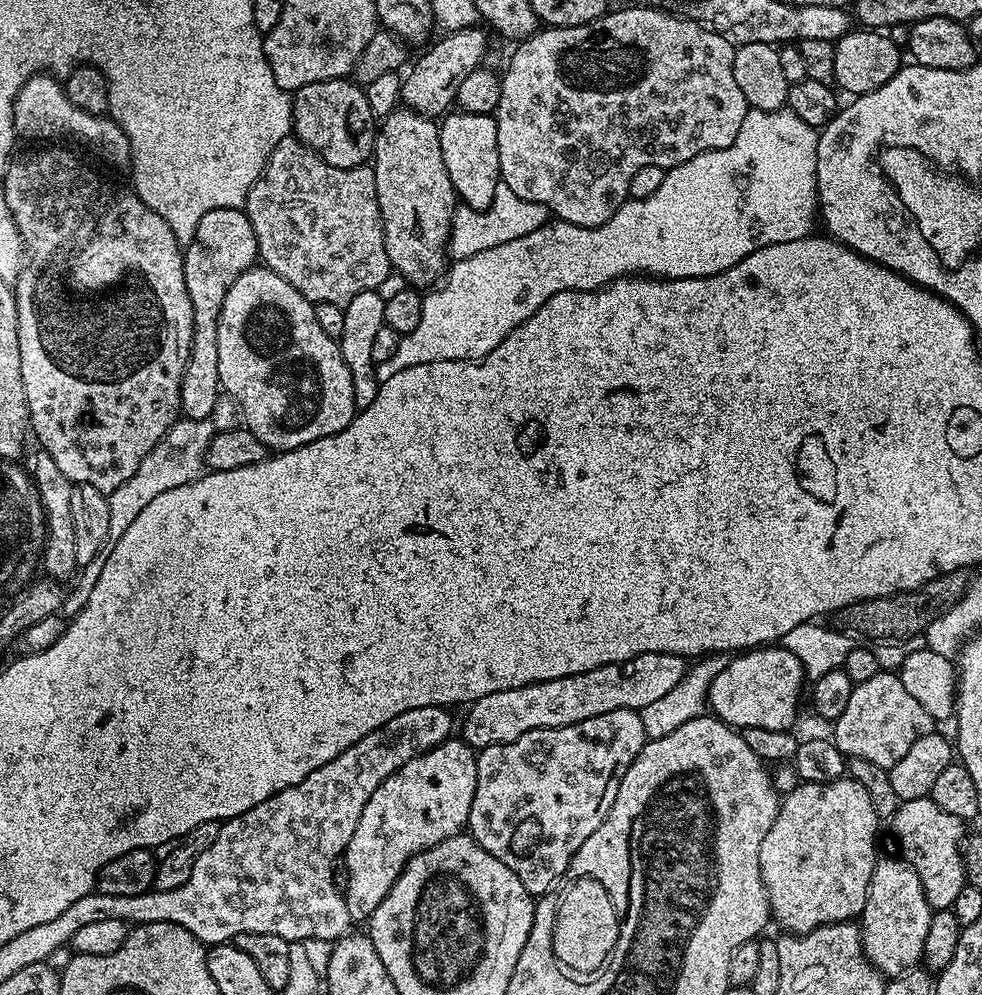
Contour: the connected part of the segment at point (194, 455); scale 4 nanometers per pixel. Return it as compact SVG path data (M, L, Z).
M187 418L177 419L176 423L170 426L170 430L159 440L158 444L150 450L150 454L142 460L134 476L127 479L117 490L110 492L107 505L109 507L109 533L107 542L103 550L93 558L90 563L81 567L73 590L65 597L61 608L61 615L66 618L76 616L85 606L87 599L90 598L91 591L94 590L95 583L98 582L102 568L110 558L110 551L117 545L119 538L126 532L134 519L138 518L139 511L160 494L167 490L174 490L174 486L186 486L192 480L199 480L205 471L206 465L204 455L210 446L213 436L217 433L211 419L190 420Z

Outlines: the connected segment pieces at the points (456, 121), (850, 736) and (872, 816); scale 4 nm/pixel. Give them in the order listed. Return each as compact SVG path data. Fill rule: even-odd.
M452 110L439 121L440 141L442 142L442 162L446 162L446 174L450 174L450 182L454 186L459 203L476 211L485 211L494 199L500 179L498 166L498 130L496 117L482 112L462 112Z
M881 670L874 678L853 687L850 703L842 718L834 722L834 728L834 743L846 758L866 758L866 762L874 762L874 766L890 769L910 751L918 738L933 731L934 722L907 692L906 686L902 686L895 671Z
M841 778L834 782L822 782L821 784L797 783L796 788L789 792L780 801L780 809L774 818L774 826L770 826L770 831L766 833L766 838L762 838L762 846L758 850L758 862L760 863L760 873L764 888L768 892L768 907L773 921L776 920L784 927L783 931L788 934L803 934L812 932L818 926L827 924L837 924L843 920L852 922L859 917L866 906L866 894L870 890L870 878L874 874L874 866L878 859L876 853L876 827L882 824L881 817L876 815L874 802L870 802L870 794L866 794L863 786L858 786L850 778Z

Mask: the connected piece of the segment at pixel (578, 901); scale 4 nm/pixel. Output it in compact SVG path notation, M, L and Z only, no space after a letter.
M584 874L581 880L576 880L564 893L559 893L556 902L556 917L554 918L554 958L560 967L576 978L592 978L607 964L612 956L614 946L620 933L620 916L614 910L614 902L600 880L595 880L591 874Z

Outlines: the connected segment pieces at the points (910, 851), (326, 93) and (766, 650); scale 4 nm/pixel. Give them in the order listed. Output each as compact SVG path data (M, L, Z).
M927 795L901 802L891 816L890 824L892 836L900 847L899 855L914 870L914 874L918 874L926 902L934 910L951 909L954 898L958 898L966 883L962 855L965 821L954 818L954 814L946 814L946 810L942 810L931 795Z
M355 79L310 82L310 86L302 86L292 96L292 132L297 140L330 162L330 166L358 168L367 165L374 156L377 131L378 124L370 110L368 93Z
M761 646L733 655L709 687L711 715L737 730L762 726L762 730L789 730L796 720L800 691L806 688L802 662L781 646Z

